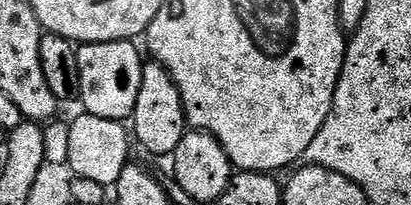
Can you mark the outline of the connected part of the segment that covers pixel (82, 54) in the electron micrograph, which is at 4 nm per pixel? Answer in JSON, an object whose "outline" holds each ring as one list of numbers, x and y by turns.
{"outline":[[116,40,115,42,99,42,98,44,83,44,77,49,79,58,79,86,81,94,79,104,84,111,98,118,117,121,128,121,135,110,135,102,139,102,139,86,143,86,143,70,145,64,141,60,138,45,132,40]]}

